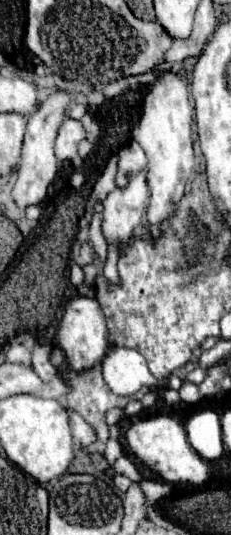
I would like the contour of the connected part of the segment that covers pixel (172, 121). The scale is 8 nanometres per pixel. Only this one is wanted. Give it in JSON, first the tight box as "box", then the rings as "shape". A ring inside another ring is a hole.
{"box":[132,73,194,227],"shape":[[[164,73],[162,79],[146,89],[142,123],[134,127],[132,135],[148,157],[146,177],[150,187],[150,201],[146,211],[146,223],[150,227],[158,227],[164,219],[174,215],[174,209],[186,191],[186,183],[194,175],[192,113],[194,109],[188,101],[188,83],[180,75]]]}

